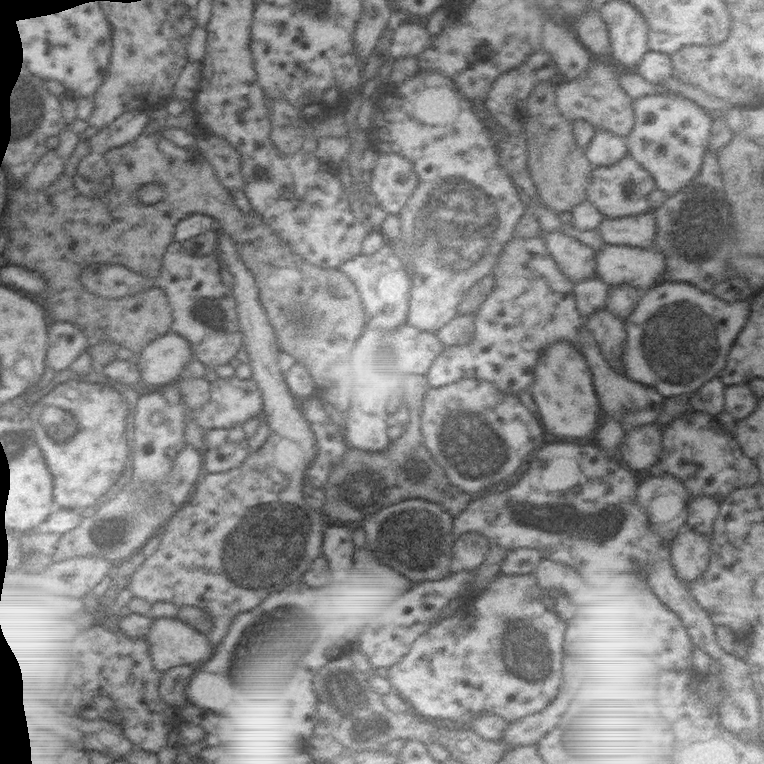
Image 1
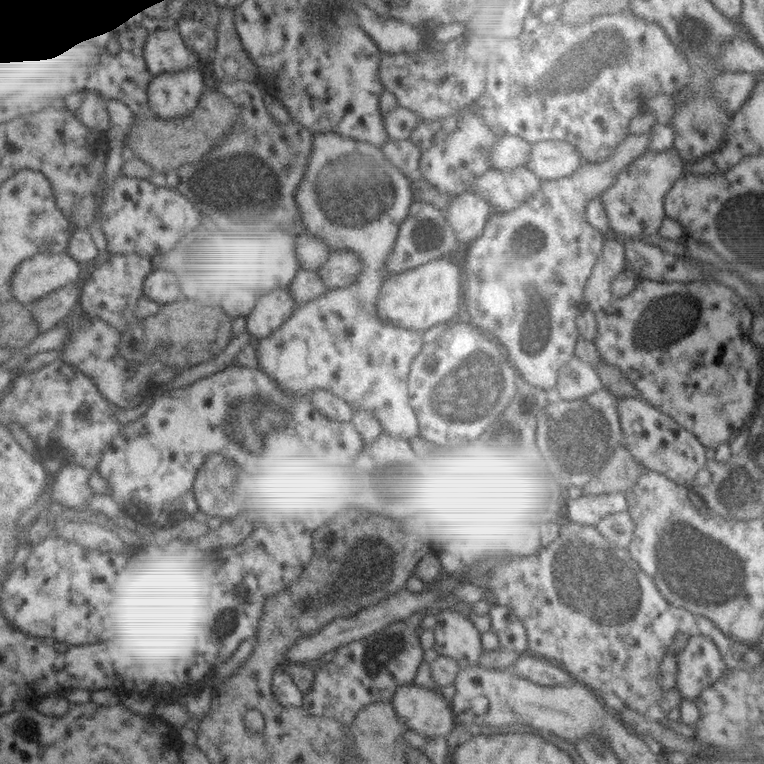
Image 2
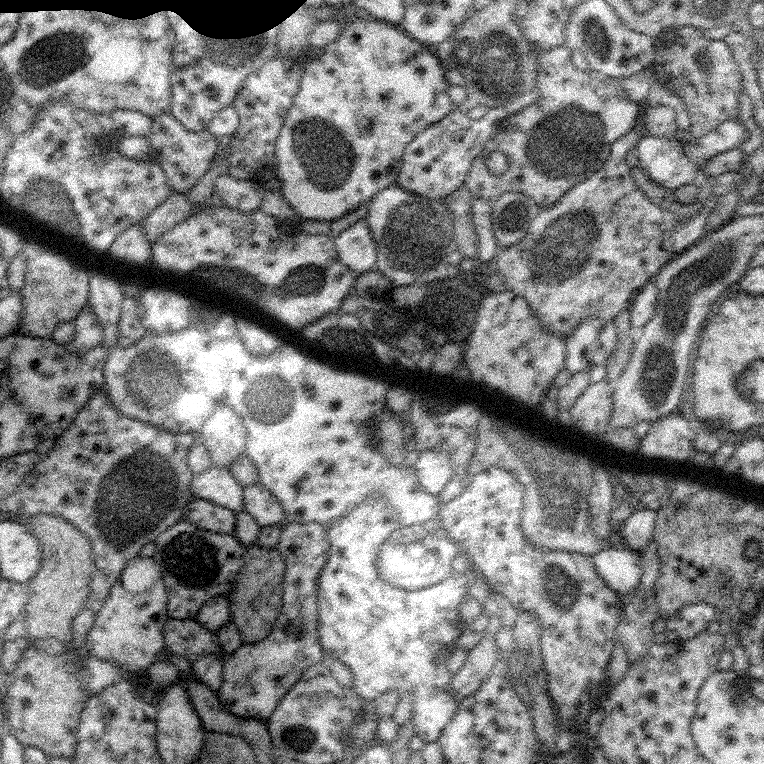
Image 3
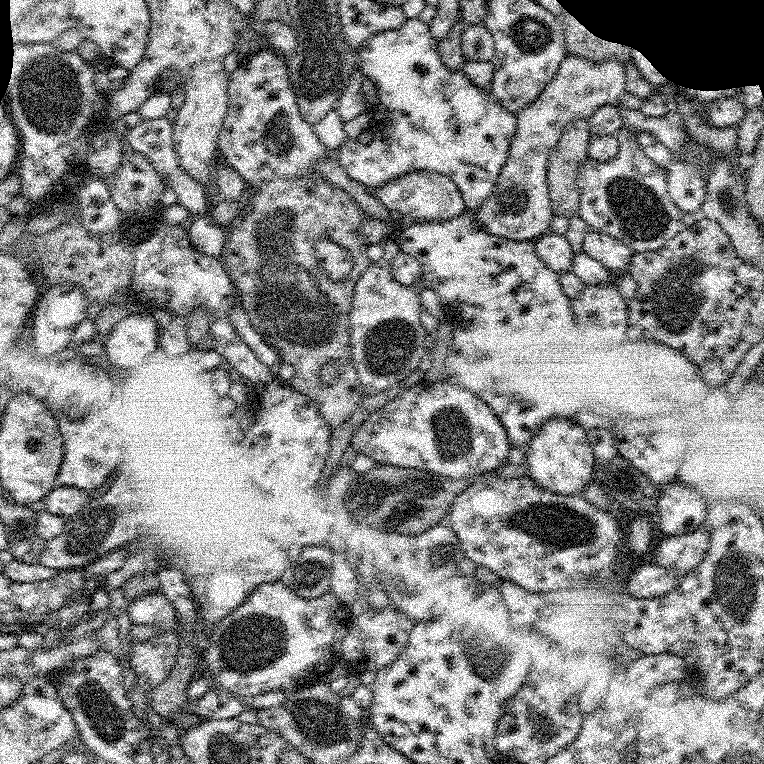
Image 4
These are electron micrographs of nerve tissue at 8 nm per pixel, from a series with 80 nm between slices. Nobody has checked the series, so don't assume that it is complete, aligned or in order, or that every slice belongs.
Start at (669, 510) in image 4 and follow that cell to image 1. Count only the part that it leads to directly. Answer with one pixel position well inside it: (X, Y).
(703, 509)

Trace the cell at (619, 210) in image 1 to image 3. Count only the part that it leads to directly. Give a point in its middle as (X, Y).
(195, 565)

